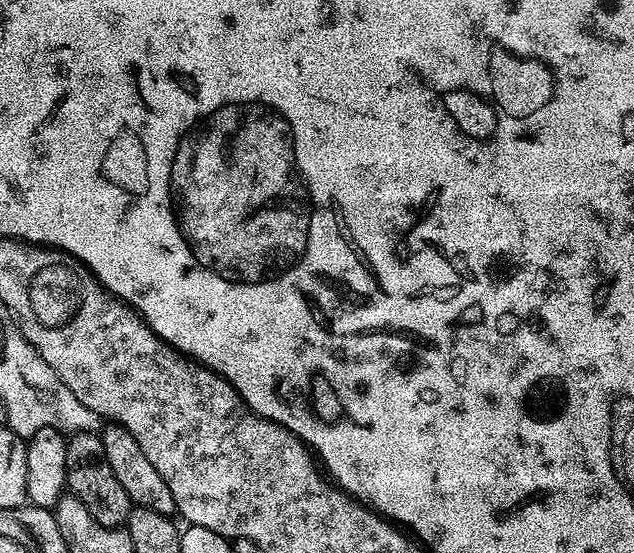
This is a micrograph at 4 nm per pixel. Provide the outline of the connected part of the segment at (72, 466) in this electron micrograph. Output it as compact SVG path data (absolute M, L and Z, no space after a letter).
M80 430L67 438L65 452L67 465L67 490L74 494L85 508L89 508L89 516L97 520L97 524L119 528L131 515L133 503L125 488L121 488L113 468L109 468L109 456L105 456L102 437L90 430Z

